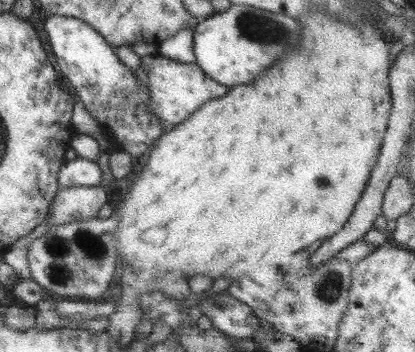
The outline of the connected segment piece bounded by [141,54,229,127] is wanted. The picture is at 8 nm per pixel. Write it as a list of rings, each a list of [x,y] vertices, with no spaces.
[[[158,54],[146,55],[141,58],[141,66],[148,75],[147,89],[151,100],[149,107],[154,116],[157,116],[167,127],[173,127],[184,122],[195,110],[209,100],[224,96],[229,87],[212,80],[194,62],[184,64],[176,62]]]

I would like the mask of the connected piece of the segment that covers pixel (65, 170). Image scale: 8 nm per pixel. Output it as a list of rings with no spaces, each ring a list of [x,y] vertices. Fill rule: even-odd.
[[[76,157],[60,167],[57,183],[60,189],[72,186],[100,186],[102,170],[93,160]]]

